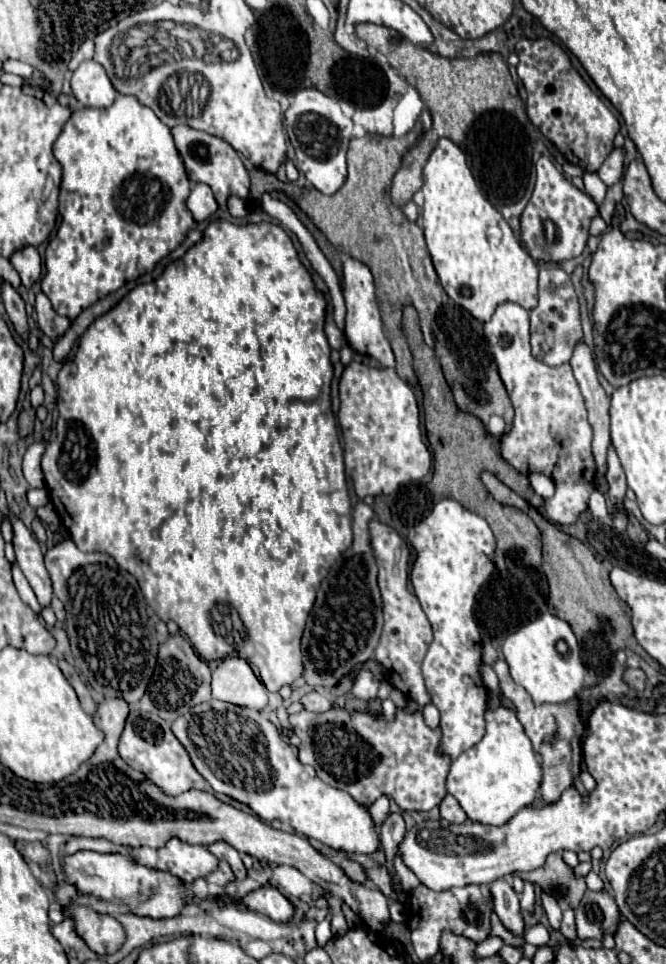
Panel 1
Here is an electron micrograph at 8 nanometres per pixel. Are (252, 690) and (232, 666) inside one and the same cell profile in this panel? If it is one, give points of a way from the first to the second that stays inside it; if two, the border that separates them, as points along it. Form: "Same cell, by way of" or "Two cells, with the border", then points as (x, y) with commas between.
Same cell, by way of (243, 676)

